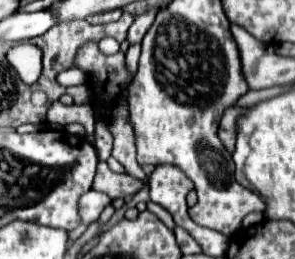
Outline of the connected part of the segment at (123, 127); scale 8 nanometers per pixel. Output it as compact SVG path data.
M86 41L86 45L82 45L78 49L78 55L74 57L74 67L78 67L80 71L84 71L86 77L88 77L88 85L90 85L92 95L94 95L92 97L92 105L96 107L96 103L98 103L98 109L104 109L106 127L108 127L108 131L114 137L112 157L116 157L124 165L126 173L130 173L132 177L136 177L140 181L146 179L146 173L142 171L142 167L136 161L134 127L130 125L130 113L128 113L128 97L126 97L126 91L132 85L134 73L128 71L128 67L126 67L126 55L122 51L114 53L114 55L104 55L98 49L98 43L96 41Z

